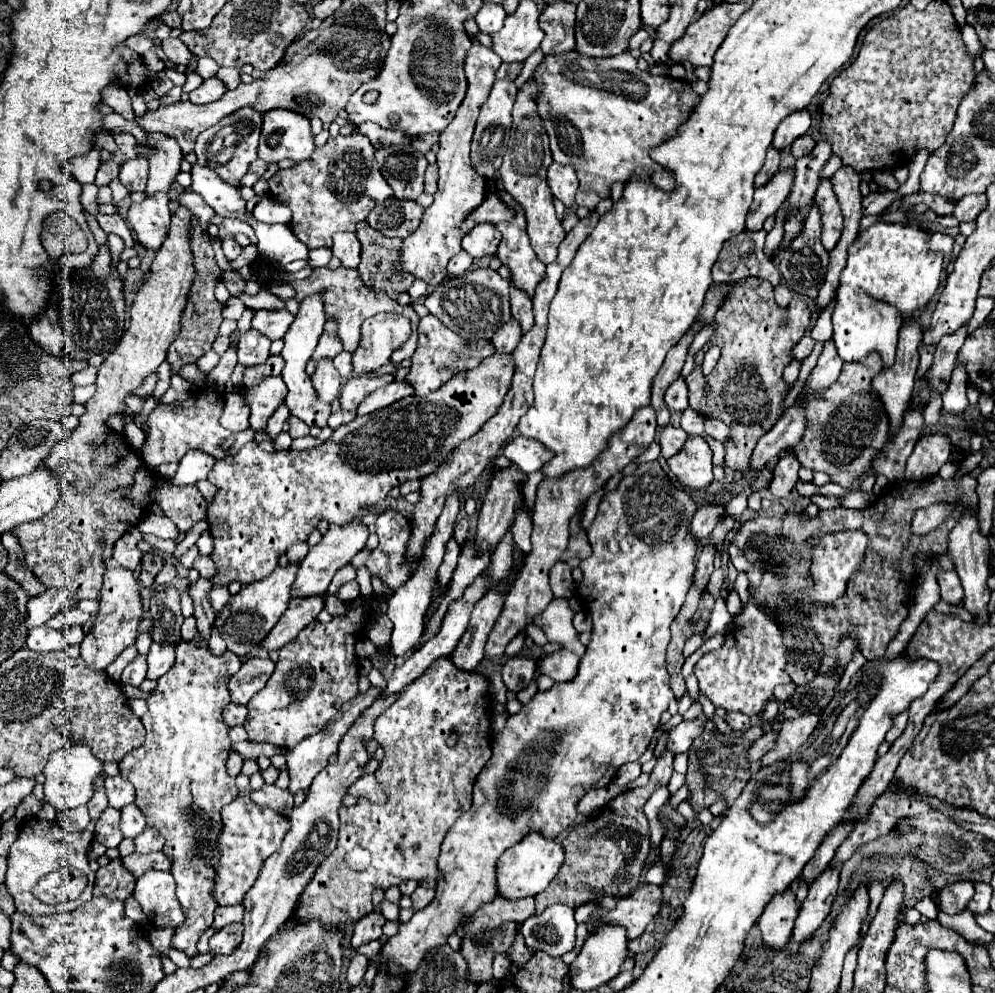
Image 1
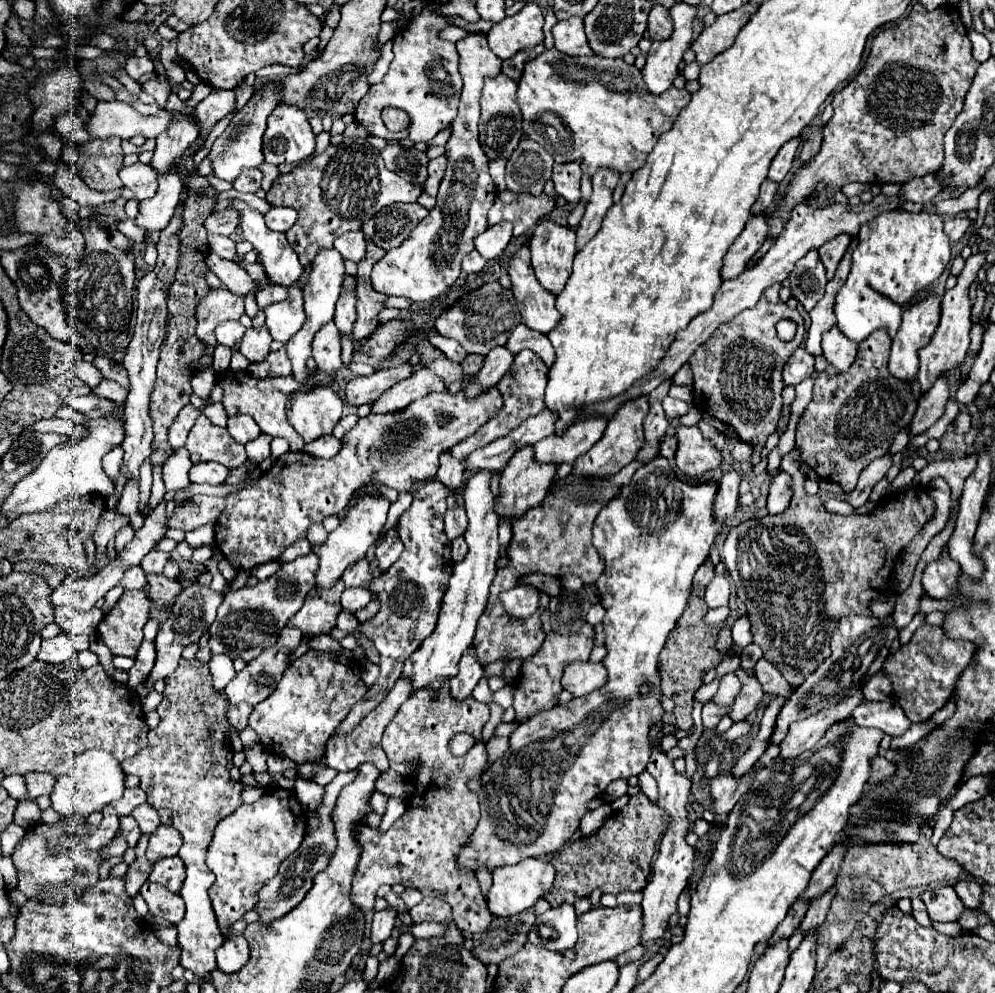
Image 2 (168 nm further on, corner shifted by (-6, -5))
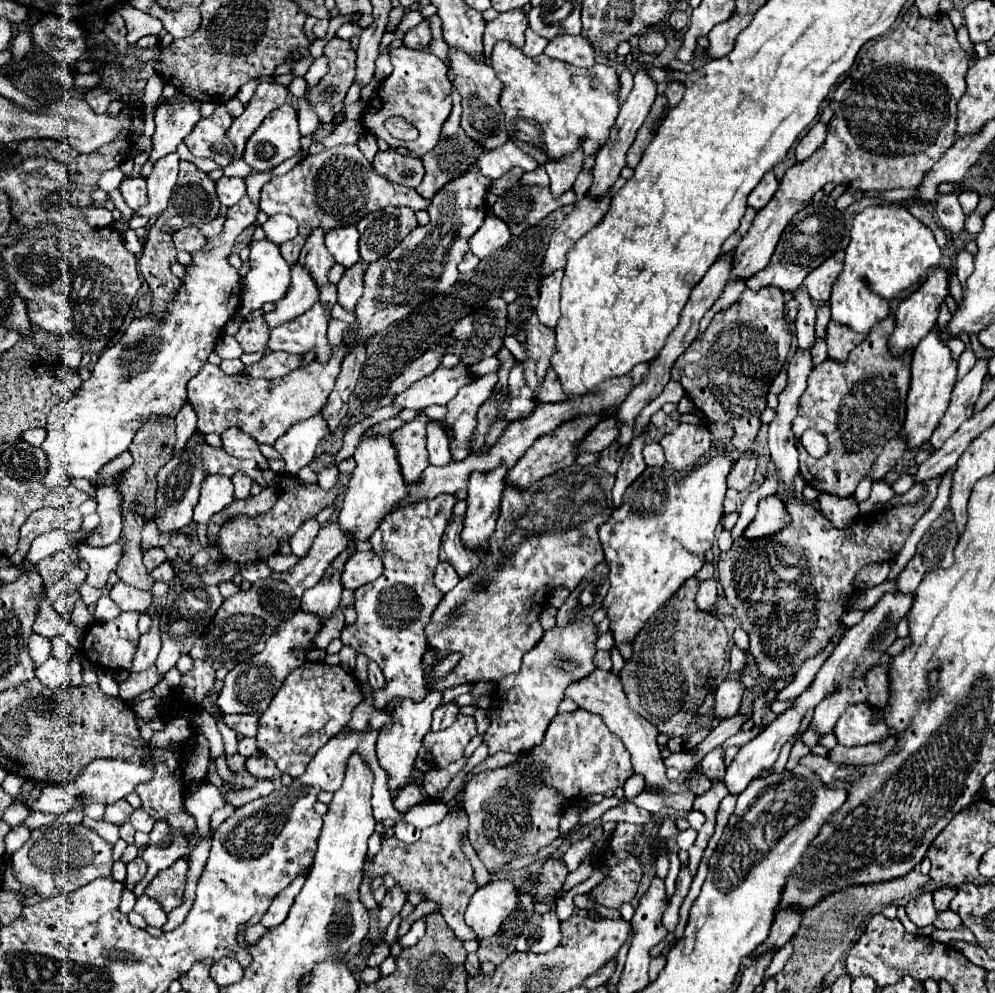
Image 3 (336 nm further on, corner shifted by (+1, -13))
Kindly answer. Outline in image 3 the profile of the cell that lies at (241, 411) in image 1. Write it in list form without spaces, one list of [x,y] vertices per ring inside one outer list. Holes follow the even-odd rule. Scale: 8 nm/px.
[[[236,427],[222,433],[222,445],[228,455],[234,455],[238,459],[254,459],[260,465],[266,463],[264,455],[258,449],[256,439],[252,439],[250,435],[244,435],[244,431],[240,431]]]

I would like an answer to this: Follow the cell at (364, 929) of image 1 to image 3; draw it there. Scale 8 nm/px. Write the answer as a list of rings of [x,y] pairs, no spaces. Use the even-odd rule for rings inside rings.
[[[394,885],[392,889],[388,889],[388,893],[384,897],[384,903],[380,907],[380,915],[378,915],[382,931],[388,927],[390,919],[402,911],[404,903],[406,903],[406,893],[400,891],[400,885]]]

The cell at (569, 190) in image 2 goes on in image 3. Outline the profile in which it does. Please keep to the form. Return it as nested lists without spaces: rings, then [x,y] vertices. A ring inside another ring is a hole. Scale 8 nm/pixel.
[[[574,151],[572,155],[564,155],[564,159],[552,159],[552,163],[544,163],[546,173],[550,177],[552,195],[560,197],[574,185],[578,173],[582,171],[582,163],[584,151]]]

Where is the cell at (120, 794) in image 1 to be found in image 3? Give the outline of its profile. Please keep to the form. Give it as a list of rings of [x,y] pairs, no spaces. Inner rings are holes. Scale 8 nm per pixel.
[[[120,799],[118,803],[112,803],[112,805],[108,805],[106,807],[106,813],[104,813],[104,819],[108,821],[108,823],[114,823],[114,825],[122,825],[122,823],[126,823],[128,819],[130,819],[130,815],[132,815],[132,807],[124,801],[124,799]]]

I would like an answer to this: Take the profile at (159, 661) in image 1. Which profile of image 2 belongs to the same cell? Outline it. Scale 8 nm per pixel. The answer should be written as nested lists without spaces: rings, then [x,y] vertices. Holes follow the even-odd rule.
[[[195,581],[181,591],[177,603],[173,605],[173,615],[161,625],[161,629],[159,629],[159,633],[157,633],[157,639],[155,639],[157,661],[155,661],[155,667],[153,667],[151,675],[149,675],[149,679],[145,681],[147,691],[153,691],[155,681],[167,679],[167,677],[175,671],[175,667],[179,667],[179,659],[181,659],[183,647],[189,645],[189,643],[199,641],[199,637],[205,633],[205,629],[215,621],[217,609],[219,609],[219,605],[221,605],[221,599],[223,599],[223,597],[221,597],[219,593],[211,591],[209,587],[201,587],[201,585],[195,583]]]

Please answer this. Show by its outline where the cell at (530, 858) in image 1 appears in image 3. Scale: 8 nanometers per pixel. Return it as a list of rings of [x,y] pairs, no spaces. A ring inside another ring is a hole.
[[[492,879],[472,895],[464,921],[476,933],[476,939],[492,937],[502,921],[516,909],[518,897],[512,881]]]

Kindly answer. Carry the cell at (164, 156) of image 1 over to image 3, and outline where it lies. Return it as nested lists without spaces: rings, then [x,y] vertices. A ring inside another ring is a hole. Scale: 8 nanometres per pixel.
[[[190,101],[190,103],[162,103],[158,109],[156,109],[156,115],[154,115],[154,121],[156,121],[156,133],[152,137],[152,151],[150,151],[150,161],[158,161],[160,157],[176,151],[176,147],[184,141],[184,137],[194,129],[194,125],[200,121],[200,103],[196,101]]]

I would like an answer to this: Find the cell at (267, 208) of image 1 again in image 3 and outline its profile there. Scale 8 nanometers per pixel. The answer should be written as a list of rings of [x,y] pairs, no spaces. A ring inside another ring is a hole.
[[[272,215],[262,225],[262,229],[264,229],[266,237],[276,245],[282,245],[298,235],[298,223],[290,215]]]

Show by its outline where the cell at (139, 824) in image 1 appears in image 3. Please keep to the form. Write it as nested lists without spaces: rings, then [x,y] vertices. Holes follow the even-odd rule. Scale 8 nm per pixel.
[[[136,809],[136,811],[132,813],[132,817],[130,817],[130,823],[132,823],[132,827],[134,827],[136,831],[150,833],[150,831],[152,831],[152,825],[154,825],[154,819],[152,819],[146,811]]]

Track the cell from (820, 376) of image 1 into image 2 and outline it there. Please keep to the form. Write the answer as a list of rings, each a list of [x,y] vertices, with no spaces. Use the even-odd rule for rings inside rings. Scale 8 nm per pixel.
[[[837,327],[829,329],[823,335],[823,351],[829,365],[835,365],[839,373],[847,371],[857,355],[857,345],[851,343]]]

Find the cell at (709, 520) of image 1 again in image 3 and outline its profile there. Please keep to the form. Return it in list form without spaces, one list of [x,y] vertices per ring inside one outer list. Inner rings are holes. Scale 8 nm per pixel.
[[[740,457],[728,475],[728,487],[730,489],[748,489],[752,485],[756,467],[758,467],[756,457]]]

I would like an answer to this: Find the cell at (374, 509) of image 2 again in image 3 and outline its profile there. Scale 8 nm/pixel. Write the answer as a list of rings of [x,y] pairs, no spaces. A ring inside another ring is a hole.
[[[372,435],[360,441],[354,453],[354,461],[356,461],[356,469],[352,471],[350,483],[344,493],[344,503],[338,515],[340,527],[346,533],[352,533],[352,541],[348,545],[350,553],[356,551],[354,541],[370,539],[370,535],[380,525],[384,515],[388,515],[388,509],[408,495],[400,473],[400,463],[396,459],[396,447],[392,443],[392,435]]]

